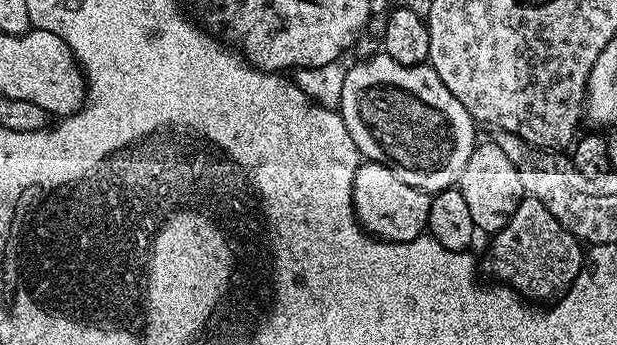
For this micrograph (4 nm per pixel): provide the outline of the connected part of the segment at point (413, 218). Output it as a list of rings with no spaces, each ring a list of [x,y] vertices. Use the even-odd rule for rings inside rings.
[[[373,162],[359,163],[354,179],[354,214],[369,235],[399,244],[415,240],[427,231],[431,193],[396,178],[388,166]]]

